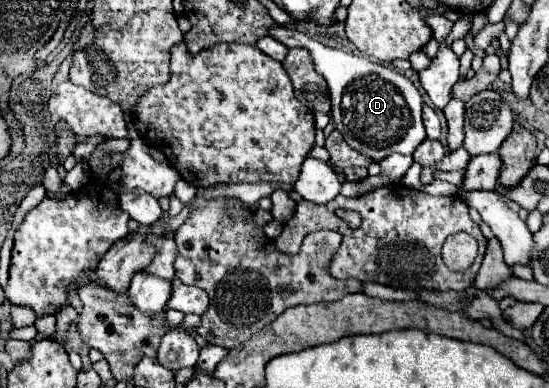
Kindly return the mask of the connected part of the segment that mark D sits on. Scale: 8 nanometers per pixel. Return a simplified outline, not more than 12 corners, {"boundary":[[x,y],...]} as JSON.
{"boundary":[[270,28],[306,48],[344,140],[374,162],[426,138],[422,96],[398,70]]}

